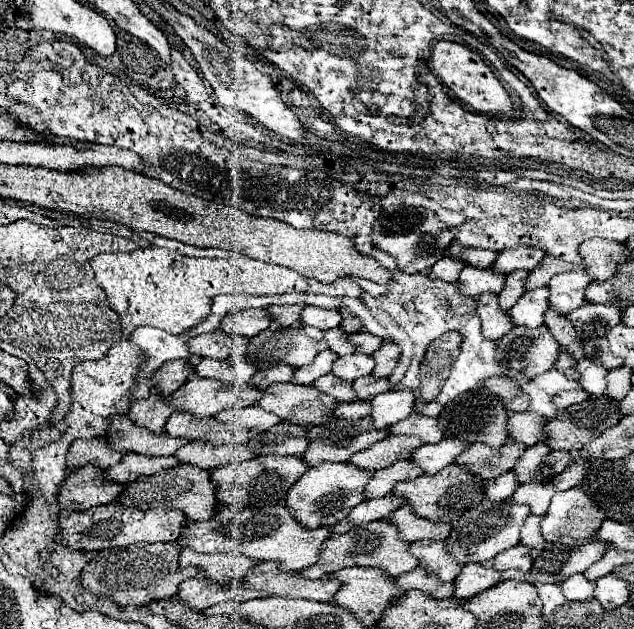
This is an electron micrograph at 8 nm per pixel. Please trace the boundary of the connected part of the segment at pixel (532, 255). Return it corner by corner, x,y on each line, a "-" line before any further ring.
515,247
515,249
507,249
501,251
497,255
497,261
493,263
491,271
493,273
503,273
509,275
517,269
525,269
525,271
533,271
537,267
537,263
543,259
543,251
533,249
533,247

